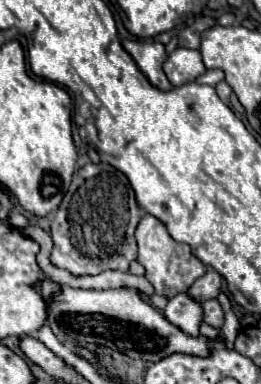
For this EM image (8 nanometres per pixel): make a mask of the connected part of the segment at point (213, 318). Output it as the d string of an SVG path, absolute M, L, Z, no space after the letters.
M210 299L210 301L204 301L202 303L202 309L204 309L204 321L210 325L210 327L216 327L220 329L224 325L224 313L222 313L222 307L216 299Z

